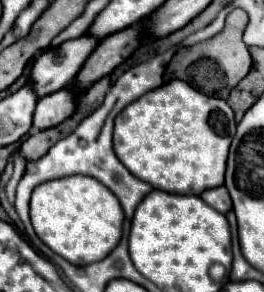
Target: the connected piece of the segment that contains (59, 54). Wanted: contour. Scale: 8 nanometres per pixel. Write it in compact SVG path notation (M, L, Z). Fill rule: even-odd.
M81 36L69 42L63 42L59 48L51 48L39 56L29 70L27 84L37 88L37 98L49 96L49 92L57 92L57 88L65 88L71 84L75 74L87 56L95 50L99 40Z

